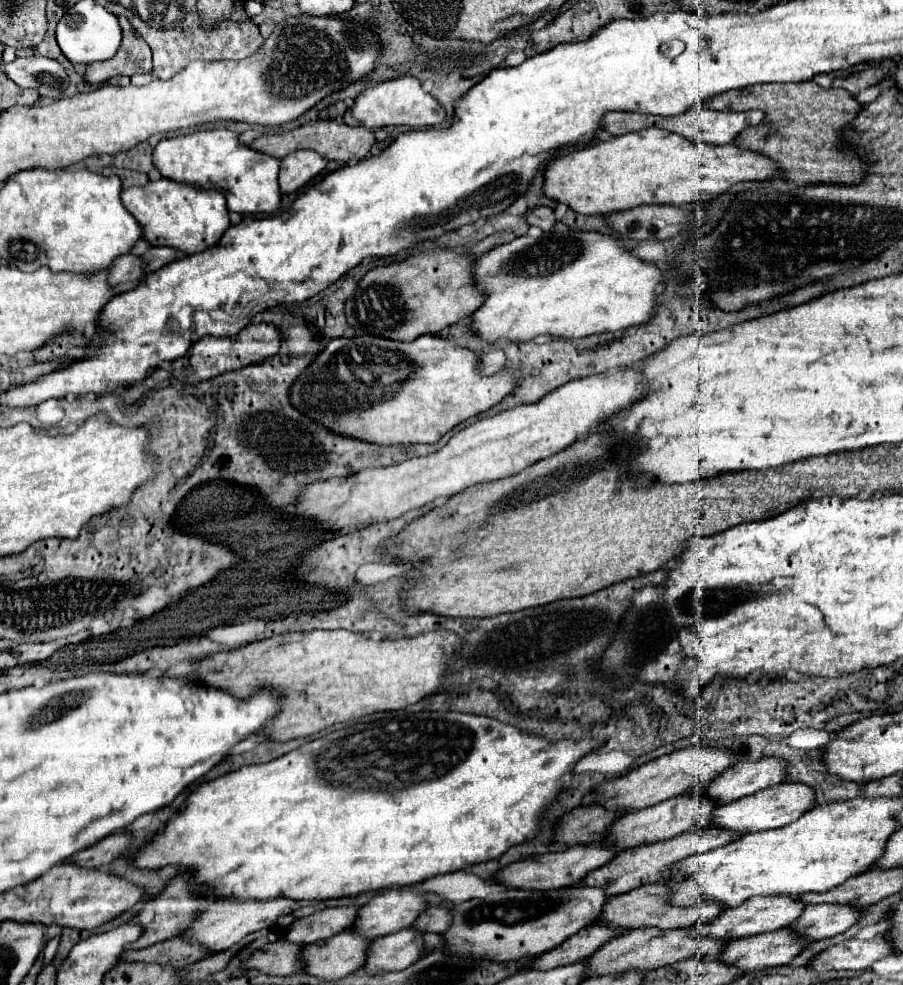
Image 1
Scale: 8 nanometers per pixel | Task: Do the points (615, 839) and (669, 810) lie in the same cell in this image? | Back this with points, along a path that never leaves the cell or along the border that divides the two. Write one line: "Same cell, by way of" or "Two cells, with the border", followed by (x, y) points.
Same cell, by way of (627, 827), (655, 814)

